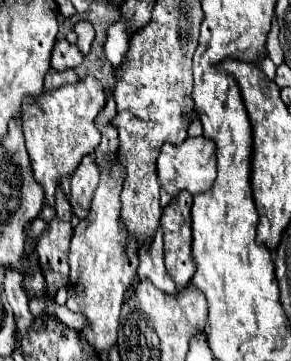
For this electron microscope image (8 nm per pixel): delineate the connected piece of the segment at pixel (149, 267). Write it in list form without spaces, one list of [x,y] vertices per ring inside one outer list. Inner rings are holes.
[[[161,227],[157,229],[157,233],[153,235],[149,245],[141,245],[139,247],[139,277],[147,277],[151,279],[151,283],[155,287],[159,287],[165,293],[175,295],[177,287],[173,283],[173,279],[167,275],[165,265],[163,265],[163,231]]]

